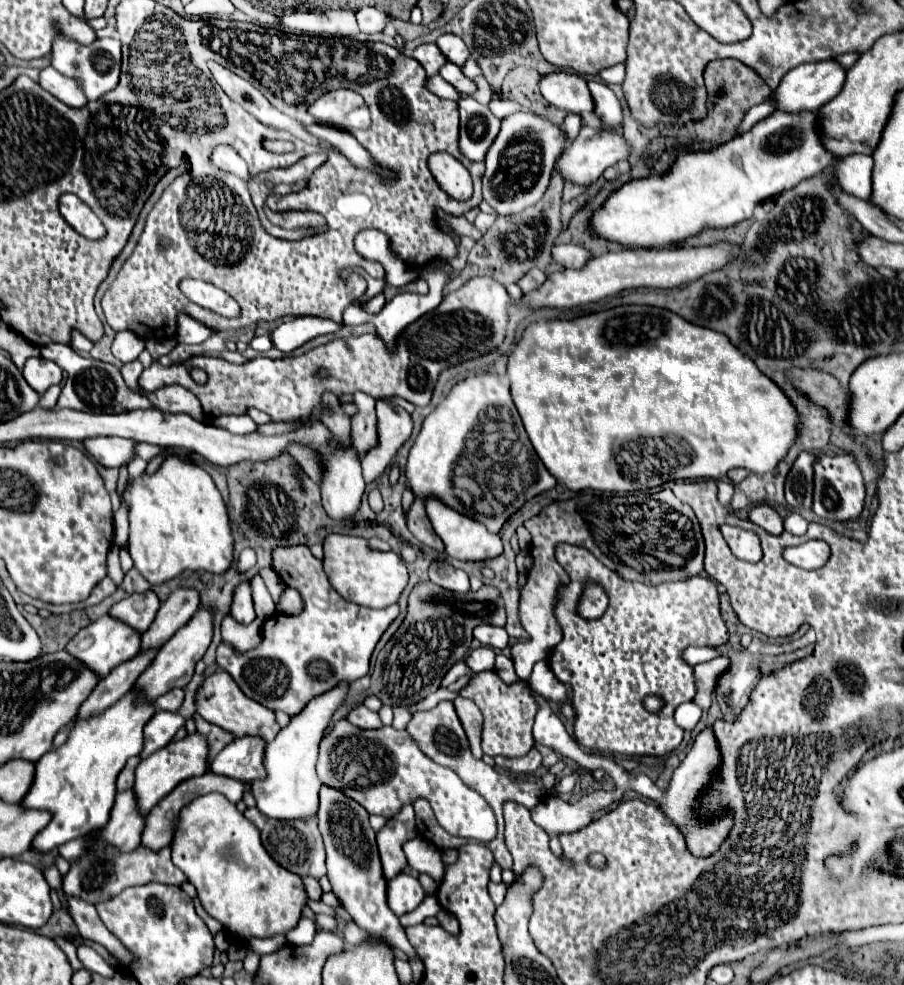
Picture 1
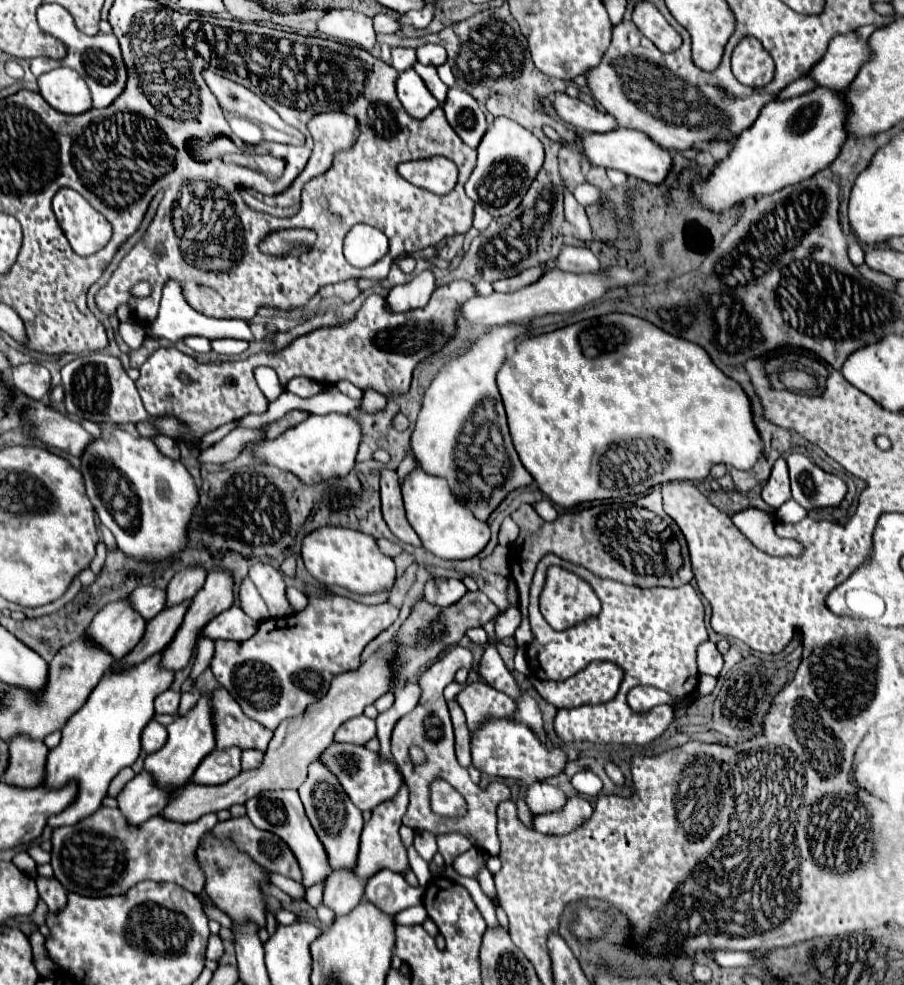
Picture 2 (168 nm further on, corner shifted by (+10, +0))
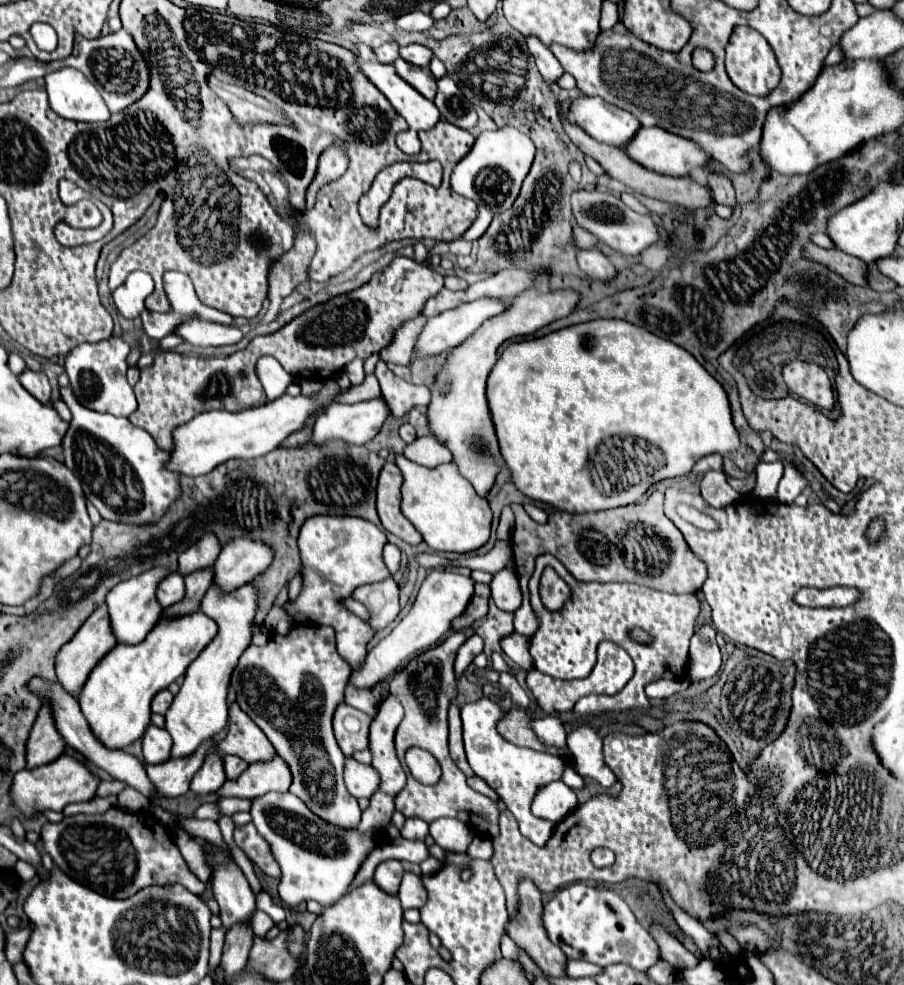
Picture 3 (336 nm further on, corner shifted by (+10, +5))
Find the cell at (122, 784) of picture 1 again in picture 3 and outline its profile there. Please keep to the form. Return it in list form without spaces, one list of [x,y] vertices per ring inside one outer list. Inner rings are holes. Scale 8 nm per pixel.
[[[101,781],[99,789],[97,789],[97,797],[107,797],[107,795],[117,795],[119,791],[123,791],[127,785],[119,783],[119,781]]]

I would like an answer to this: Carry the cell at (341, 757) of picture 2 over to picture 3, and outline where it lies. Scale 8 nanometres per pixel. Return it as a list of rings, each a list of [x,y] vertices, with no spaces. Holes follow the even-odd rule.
[[[345,759],[345,787],[353,797],[371,797],[379,787],[379,775],[371,765]]]

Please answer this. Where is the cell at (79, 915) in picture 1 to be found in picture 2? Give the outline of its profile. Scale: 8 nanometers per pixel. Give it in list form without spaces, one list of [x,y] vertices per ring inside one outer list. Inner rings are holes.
[[[37,878],[37,890],[51,912],[57,914],[61,908],[67,906],[67,890],[55,878],[51,878],[51,880]]]

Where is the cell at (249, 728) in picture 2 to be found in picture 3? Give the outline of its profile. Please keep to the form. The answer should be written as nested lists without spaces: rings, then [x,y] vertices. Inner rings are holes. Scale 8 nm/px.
[[[237,703],[229,707],[229,733],[217,747],[221,753],[235,755],[249,765],[265,763],[275,757],[275,749],[265,733],[239,709]]]

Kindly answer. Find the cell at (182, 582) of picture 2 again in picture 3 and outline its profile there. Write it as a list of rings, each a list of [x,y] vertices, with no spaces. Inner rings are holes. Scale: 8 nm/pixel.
[[[211,531],[203,533],[203,537],[195,545],[191,545],[187,551],[183,551],[179,555],[179,573],[187,575],[191,571],[211,567],[217,559],[219,551],[221,551],[219,539]]]

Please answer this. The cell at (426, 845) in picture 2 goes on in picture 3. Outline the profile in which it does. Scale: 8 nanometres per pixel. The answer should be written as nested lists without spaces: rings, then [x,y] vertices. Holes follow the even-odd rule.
[[[407,817],[405,825],[401,827],[401,835],[405,839],[425,839],[427,833],[429,833],[429,823],[425,823],[419,817]]]

